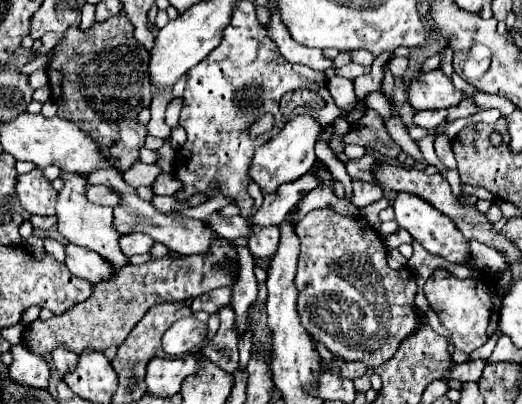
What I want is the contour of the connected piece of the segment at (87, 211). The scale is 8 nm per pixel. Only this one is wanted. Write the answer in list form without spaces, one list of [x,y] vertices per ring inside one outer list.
[[[62,170],[60,178],[64,180],[64,188],[58,192],[58,202],[56,202],[56,218],[58,218],[58,232],[76,246],[84,246],[90,248],[94,252],[98,252],[100,256],[104,256],[104,260],[108,260],[114,268],[122,268],[126,266],[128,258],[120,252],[118,248],[118,232],[116,228],[112,228],[112,208],[102,208],[92,204],[86,198],[86,188],[88,188],[88,180],[82,174],[72,174]]]

